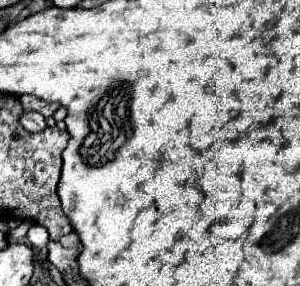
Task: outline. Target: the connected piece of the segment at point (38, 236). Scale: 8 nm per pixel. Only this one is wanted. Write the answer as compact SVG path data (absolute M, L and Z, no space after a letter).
M34 223L34 225L30 227L30 231L28 231L28 239L30 239L32 247L36 247L36 253L38 253L42 259L46 259L46 241L48 241L46 229L42 229L40 225Z

